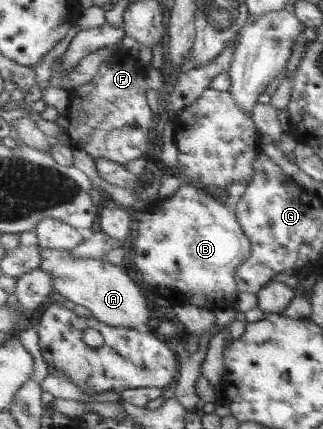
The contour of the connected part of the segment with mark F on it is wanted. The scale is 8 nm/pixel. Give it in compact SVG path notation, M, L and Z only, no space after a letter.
M118 51L101 65L98 75L90 82L80 86L77 92L71 93L71 108L67 113L71 124L67 134L71 138L73 148L93 155L96 159L108 159L118 164L127 165L149 154L149 134L153 129L153 108L147 98L149 84L145 79L149 67L137 57L120 54Z

